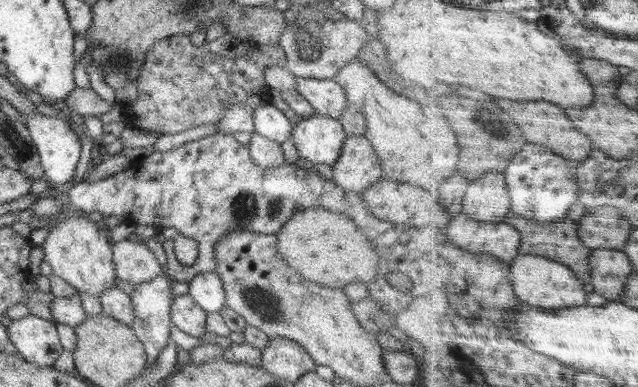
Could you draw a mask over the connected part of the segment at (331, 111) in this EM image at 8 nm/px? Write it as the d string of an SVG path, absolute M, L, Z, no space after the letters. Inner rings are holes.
M297 77L295 90L308 100L317 114L334 120L339 120L344 109L350 104L344 89L334 79Z

